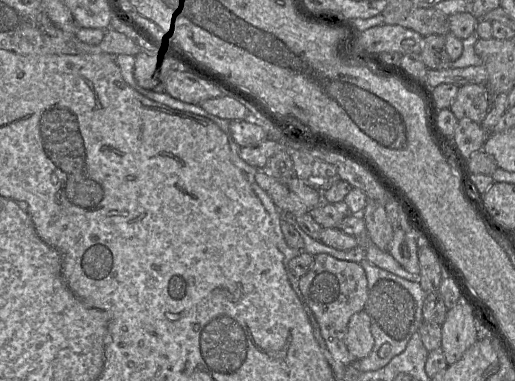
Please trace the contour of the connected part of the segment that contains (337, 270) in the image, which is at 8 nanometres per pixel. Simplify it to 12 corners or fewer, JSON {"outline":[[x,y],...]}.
{"outline":[[315,255],[300,291],[328,350],[355,362],[345,337],[364,310],[359,263]]}

